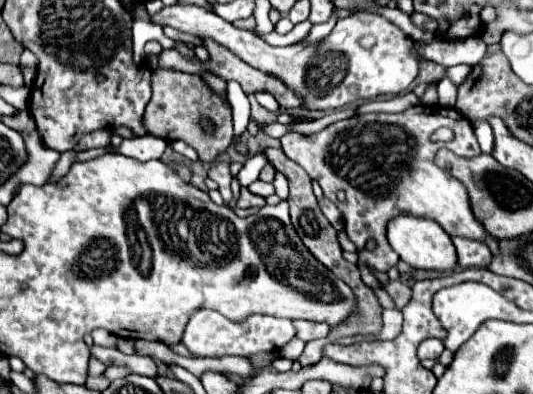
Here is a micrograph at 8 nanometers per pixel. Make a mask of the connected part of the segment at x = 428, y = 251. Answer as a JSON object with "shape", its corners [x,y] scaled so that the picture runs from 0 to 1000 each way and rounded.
{"shape":[[[745,548],[726,569],[726,609],[734,629],[749,645],[752,660],[760,660],[775,680],[790,685],[846,685],[854,680],[854,624],[846,604],[835,594],[835,584],[816,563],[801,553],[779,553],[779,548]]]}

